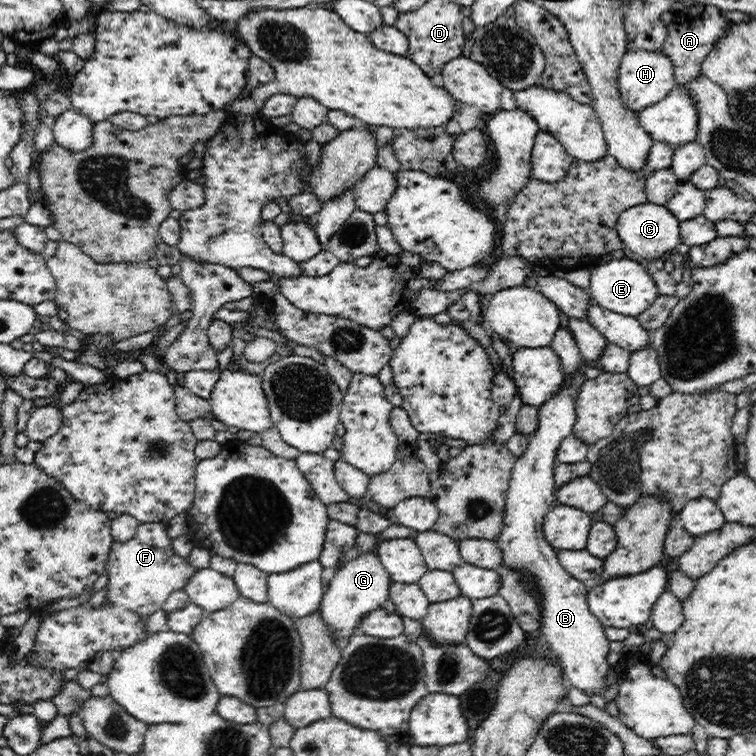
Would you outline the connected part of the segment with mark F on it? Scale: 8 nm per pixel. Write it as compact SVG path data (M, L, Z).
M139 523L132 540L114 542L107 562L109 602L147 617L163 608L170 593L186 586L196 570L174 553L166 529L163 523Z

